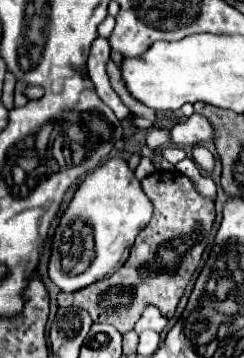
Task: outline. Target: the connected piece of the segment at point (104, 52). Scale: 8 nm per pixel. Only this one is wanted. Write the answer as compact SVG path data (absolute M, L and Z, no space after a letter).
M98 37L92 43L90 49L90 57L88 57L88 73L90 79L96 87L98 97L116 113L118 119L126 119L128 117L128 107L120 101L120 97L116 95L116 91L110 87L110 77L106 73L106 63L110 61L110 45L104 37Z

